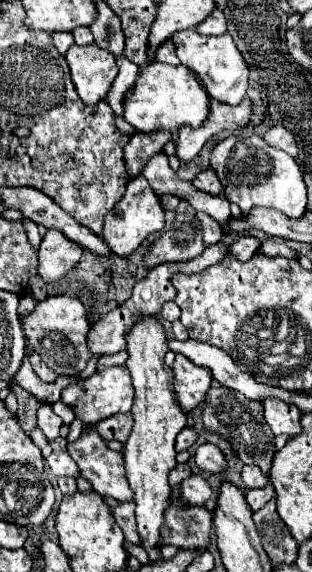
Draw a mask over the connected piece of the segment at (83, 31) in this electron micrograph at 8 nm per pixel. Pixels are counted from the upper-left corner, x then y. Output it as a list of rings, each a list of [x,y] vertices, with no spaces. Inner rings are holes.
[[[77,27],[73,31],[73,37],[75,37],[77,45],[91,45],[93,43],[93,35],[91,35],[89,27]]]

